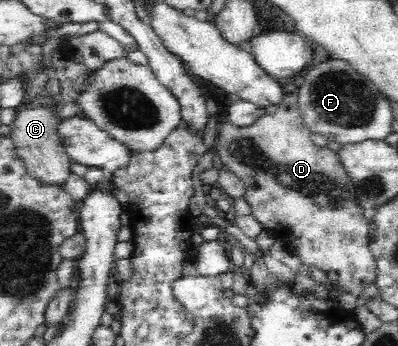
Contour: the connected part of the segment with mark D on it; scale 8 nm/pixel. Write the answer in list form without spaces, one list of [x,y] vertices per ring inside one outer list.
[[[298,92],[285,93],[278,103],[278,108],[275,113],[265,113],[260,115],[255,123],[252,123],[249,127],[237,127],[230,121],[223,121],[220,123],[217,131],[217,144],[213,147],[216,153],[219,154],[224,167],[228,167],[233,171],[235,175],[239,176],[244,186],[244,199],[249,203],[251,207],[251,214],[263,224],[263,228],[271,233],[273,239],[280,238],[288,243],[288,248],[294,254],[299,256],[301,262],[306,264],[312,264],[315,268],[326,271],[326,275],[331,278],[333,285],[336,288],[343,285],[349,292],[352,292],[355,296],[359,296],[363,290],[363,285],[369,284],[376,279],[377,273],[377,259],[373,256],[371,249],[369,248],[369,224],[363,220],[358,200],[356,197],[355,187],[348,179],[347,173],[344,171],[339,158],[337,158],[337,152],[330,151],[327,146],[320,147],[315,145],[309,136],[312,131],[307,127],[304,122],[304,118],[300,114]]]

